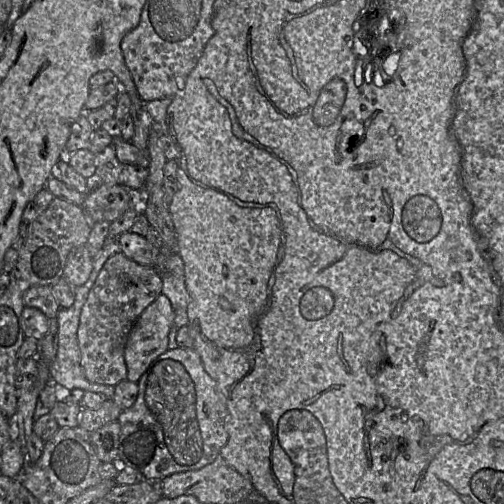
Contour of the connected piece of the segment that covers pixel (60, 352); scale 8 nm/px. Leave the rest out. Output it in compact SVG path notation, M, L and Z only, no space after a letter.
M118 240L107 241L99 255L94 258L93 269L88 280L82 286L76 288L75 301L73 305L67 309L60 308L59 312L57 313L56 319L58 322L58 345L56 356L50 364L50 377L55 386L59 388L59 394L61 394L61 391L81 389L85 392L98 393L104 396L106 399L113 399L115 386L95 384L86 379L84 370L81 366L81 351L79 348L77 331L80 322L81 310L87 300L91 288L93 287L106 261L109 259L109 257L117 252L121 252L119 249Z

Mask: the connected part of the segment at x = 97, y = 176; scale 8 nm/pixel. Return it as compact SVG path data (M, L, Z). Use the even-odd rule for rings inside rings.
M113 145L107 146L103 151L95 155L96 170L87 179L89 191L102 185L123 185L122 170L125 164L117 159Z

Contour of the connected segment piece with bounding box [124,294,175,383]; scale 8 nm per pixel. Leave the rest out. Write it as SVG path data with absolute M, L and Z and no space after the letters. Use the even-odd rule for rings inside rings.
M160 294L136 320L125 346L127 380L137 383L150 364L168 351L169 331L174 325L175 313L167 296Z

